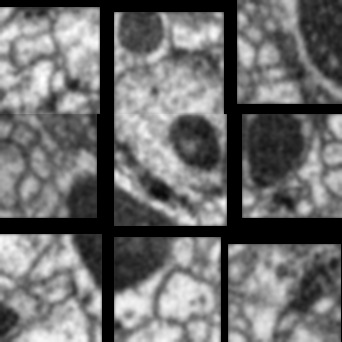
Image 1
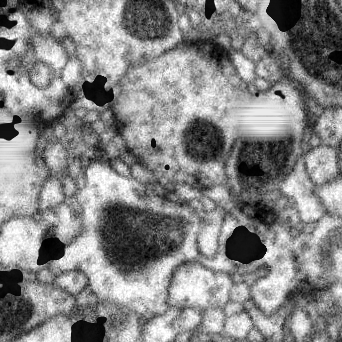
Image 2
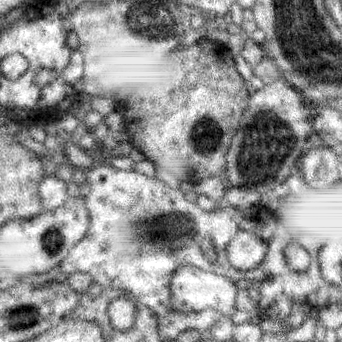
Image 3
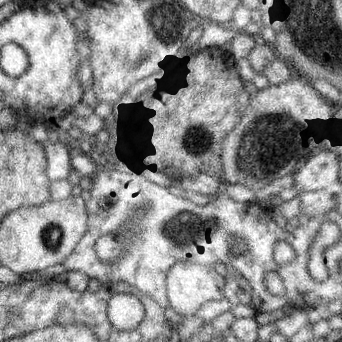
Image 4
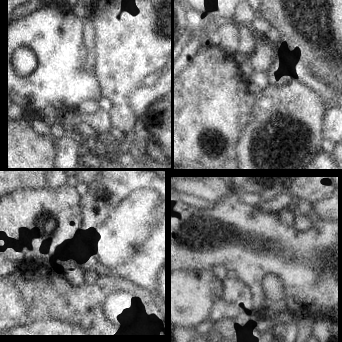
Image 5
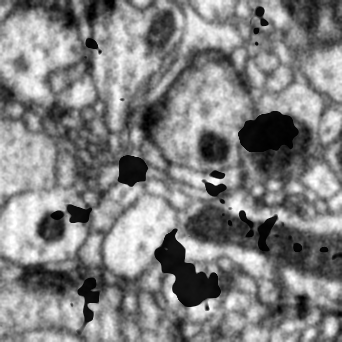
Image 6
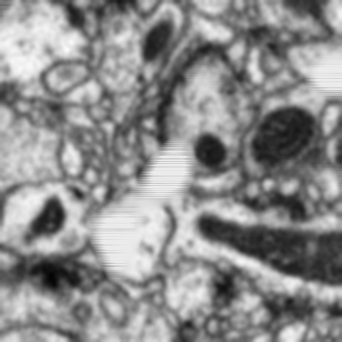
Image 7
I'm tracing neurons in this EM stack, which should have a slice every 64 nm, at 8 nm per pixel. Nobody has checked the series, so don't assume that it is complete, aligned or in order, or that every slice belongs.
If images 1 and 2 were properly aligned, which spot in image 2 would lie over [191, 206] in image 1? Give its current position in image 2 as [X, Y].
[190, 206]

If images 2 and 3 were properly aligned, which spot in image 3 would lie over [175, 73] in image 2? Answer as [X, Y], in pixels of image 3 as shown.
[178, 71]

